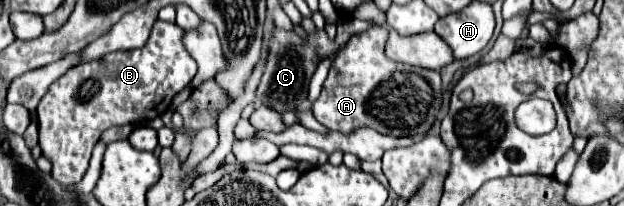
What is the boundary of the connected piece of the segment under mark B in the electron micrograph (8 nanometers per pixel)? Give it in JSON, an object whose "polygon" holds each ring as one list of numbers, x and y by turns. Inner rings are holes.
{"polygon":[[157,19,149,41,141,49,115,51,93,63,75,65,49,87,49,91,39,101,39,107,37,107,39,147,41,147,43,157,47,157,53,165,51,175,55,181,59,181,63,187,69,187,83,179,83,175,89,167,91,151,105,129,109,129,113,125,151,121,167,111,173,95,179,93,195,77,195,71,197,71,197,65,195,65,193,57,187,53,187,49,183,47,181,37,183,37,183,29,177,27,177,23,167,23,167,21]]}

